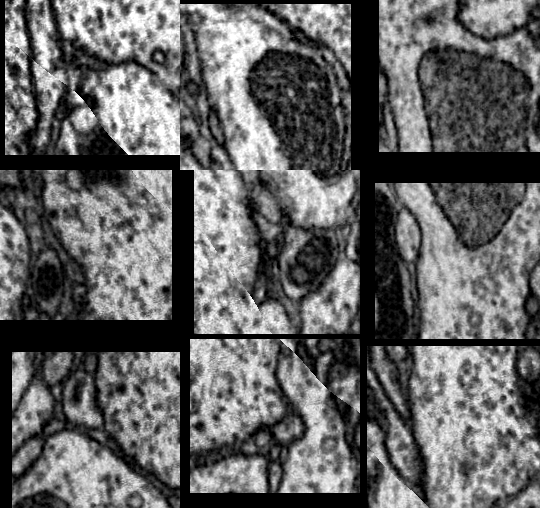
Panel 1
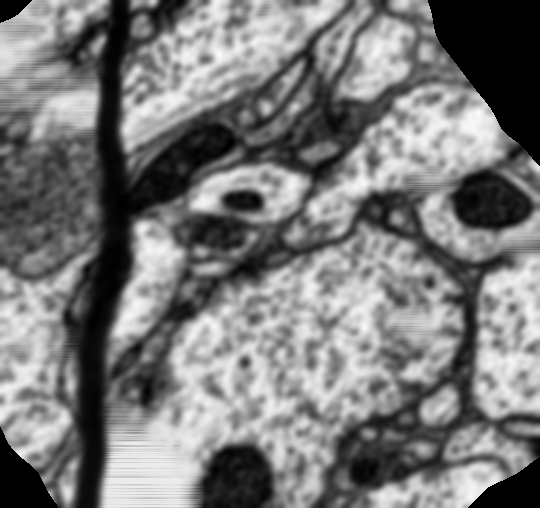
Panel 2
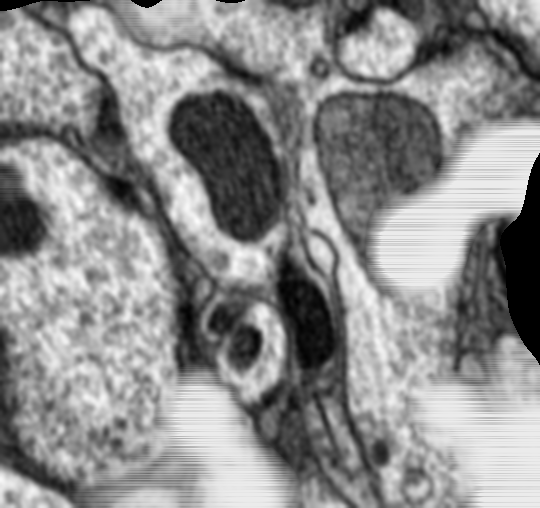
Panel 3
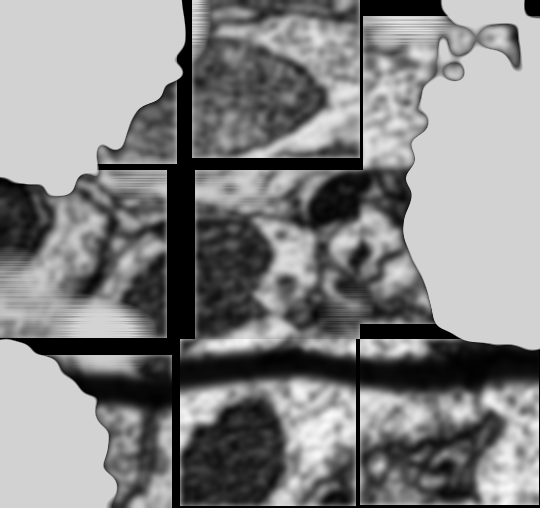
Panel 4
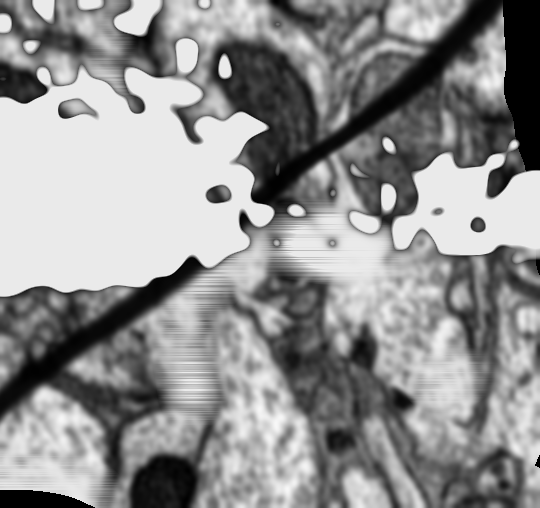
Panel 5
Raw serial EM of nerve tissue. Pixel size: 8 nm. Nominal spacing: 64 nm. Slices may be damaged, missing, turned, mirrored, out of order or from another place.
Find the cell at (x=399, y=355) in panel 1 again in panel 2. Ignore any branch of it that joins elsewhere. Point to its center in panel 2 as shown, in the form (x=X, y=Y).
(x=246, y=118)

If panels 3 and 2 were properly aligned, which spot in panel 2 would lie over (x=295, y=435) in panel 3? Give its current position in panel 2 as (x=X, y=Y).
(x=317, y=121)

